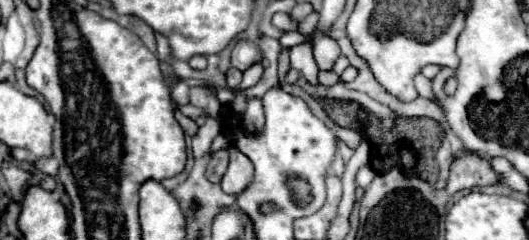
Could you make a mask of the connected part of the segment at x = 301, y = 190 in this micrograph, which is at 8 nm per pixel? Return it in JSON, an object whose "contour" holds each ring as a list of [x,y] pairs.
{"contour":[[[291,178],[291,180],[289,180],[289,186],[291,186],[297,202],[305,204],[305,202],[311,200],[311,198],[309,198],[309,184],[307,184],[303,178]]]}

